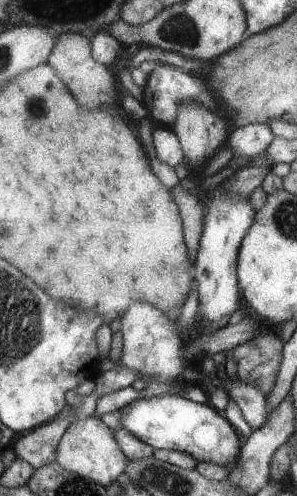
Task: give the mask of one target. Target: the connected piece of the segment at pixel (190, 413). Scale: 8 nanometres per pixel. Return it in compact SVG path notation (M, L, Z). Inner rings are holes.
M159 394L140 397L120 408L122 428L130 431L142 443L151 445L155 450L172 450L193 455L194 459L204 463L216 463L232 467L240 452L240 441L226 419L212 411L208 405L200 405L178 394Z

